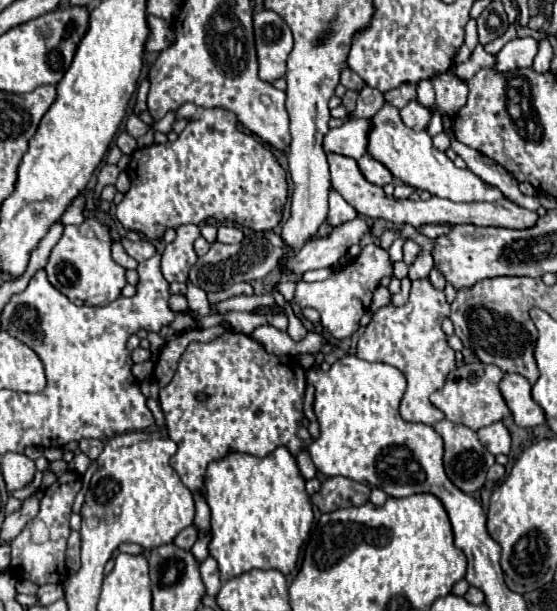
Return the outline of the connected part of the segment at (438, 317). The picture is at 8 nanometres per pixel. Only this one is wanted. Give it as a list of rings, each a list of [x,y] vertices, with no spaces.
[[[428,278],[414,280],[406,306],[380,308],[358,342],[358,358],[366,362],[390,364],[406,376],[408,388],[400,402],[400,416],[406,422],[420,422],[432,426],[444,418],[444,414],[430,404],[428,396],[442,388],[446,374],[456,368],[454,350],[448,346],[446,334],[440,328],[446,314],[450,314],[450,306],[446,302],[444,292],[436,290]]]

